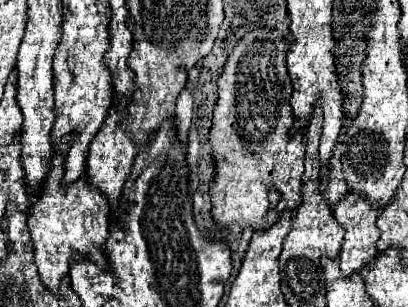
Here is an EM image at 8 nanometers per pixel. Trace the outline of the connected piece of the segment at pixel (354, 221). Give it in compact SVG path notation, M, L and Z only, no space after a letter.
M351 193L335 207L333 215L345 229L343 247L339 253L343 277L349 277L351 273L361 271L365 265L371 265L375 261L375 243L379 239L375 221L379 213L381 211L373 209L371 203L365 203Z

